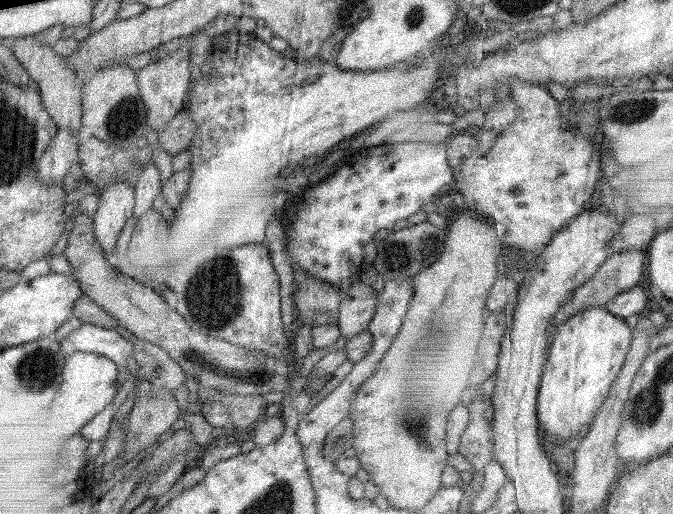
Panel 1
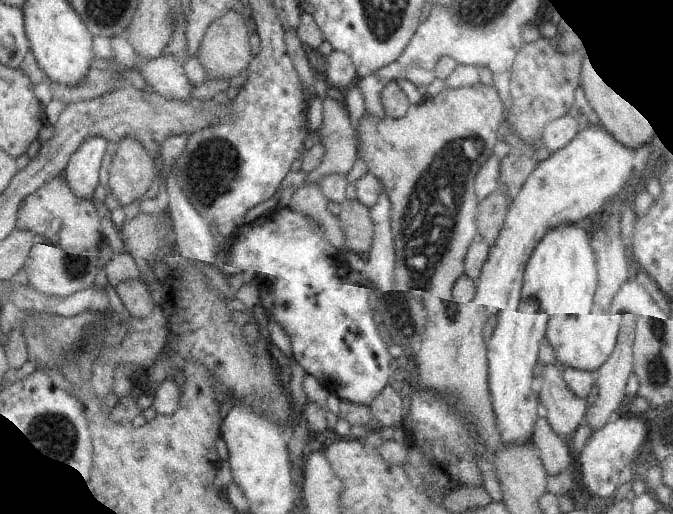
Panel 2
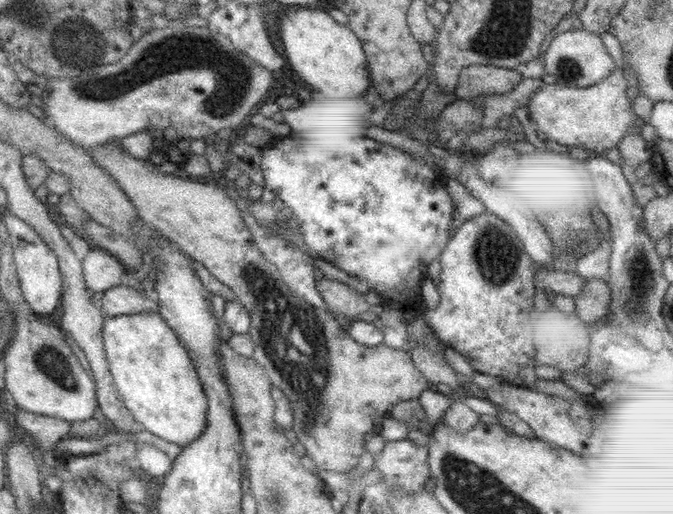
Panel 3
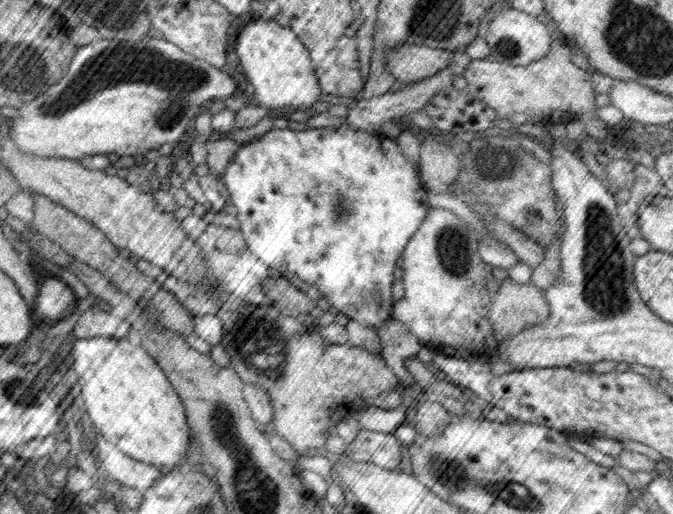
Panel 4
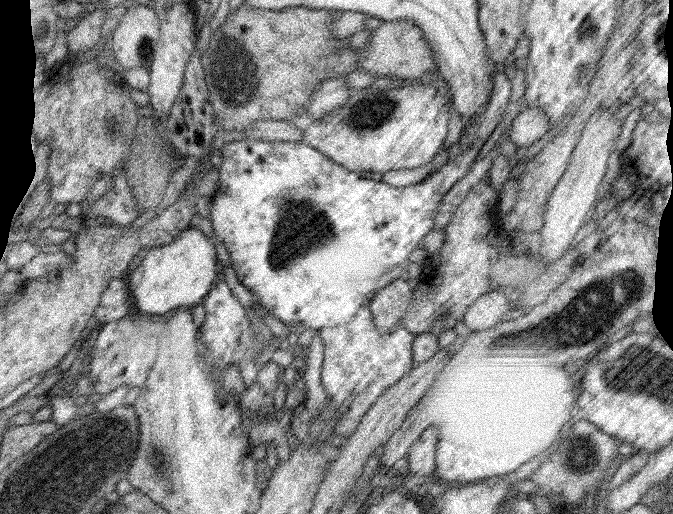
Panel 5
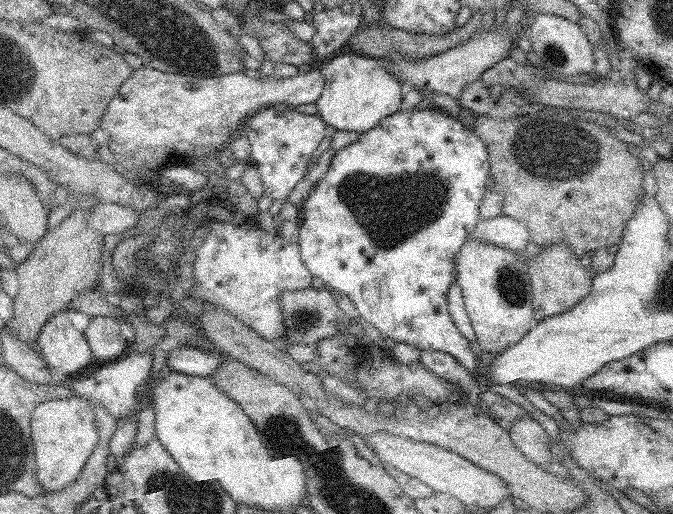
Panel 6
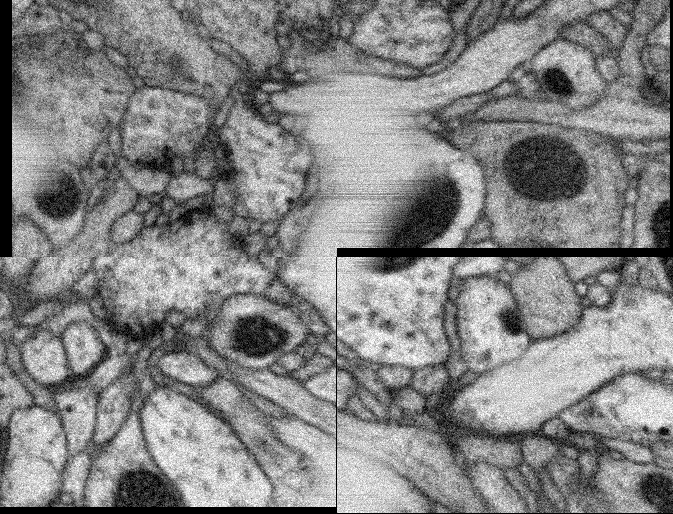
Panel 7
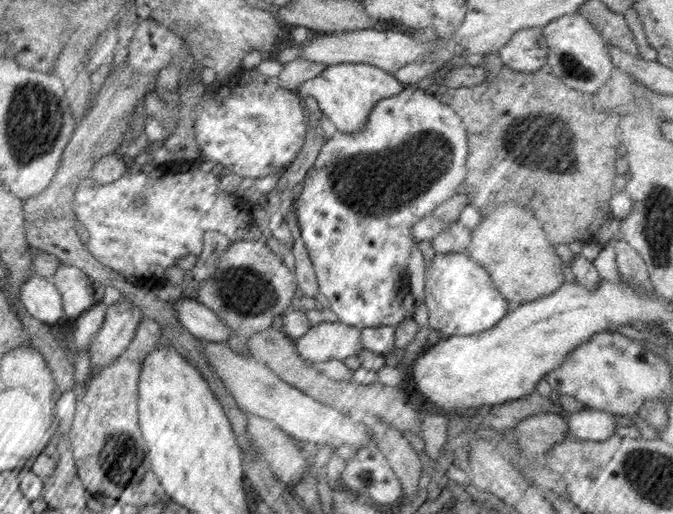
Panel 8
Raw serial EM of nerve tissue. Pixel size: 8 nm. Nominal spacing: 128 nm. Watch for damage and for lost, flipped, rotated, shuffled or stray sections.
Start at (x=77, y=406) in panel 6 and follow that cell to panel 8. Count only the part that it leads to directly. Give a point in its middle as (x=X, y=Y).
(x=16, y=421)

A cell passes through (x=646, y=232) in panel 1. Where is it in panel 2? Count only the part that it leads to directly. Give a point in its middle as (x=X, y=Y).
(x=552, y=449)

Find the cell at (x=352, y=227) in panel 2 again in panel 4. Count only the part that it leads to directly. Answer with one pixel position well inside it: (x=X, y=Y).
(x=287, y=300)

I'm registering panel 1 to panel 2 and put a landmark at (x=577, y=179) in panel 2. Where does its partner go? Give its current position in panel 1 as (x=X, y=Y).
(x=533, y=499)

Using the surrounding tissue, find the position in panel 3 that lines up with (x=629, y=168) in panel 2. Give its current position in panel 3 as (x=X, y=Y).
(x=173, y=510)

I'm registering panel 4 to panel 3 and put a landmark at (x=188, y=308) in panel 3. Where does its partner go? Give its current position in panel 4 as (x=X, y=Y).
(x=149, y=320)

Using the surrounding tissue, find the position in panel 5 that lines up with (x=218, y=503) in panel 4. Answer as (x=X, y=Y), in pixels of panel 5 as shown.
(x=601, y=353)

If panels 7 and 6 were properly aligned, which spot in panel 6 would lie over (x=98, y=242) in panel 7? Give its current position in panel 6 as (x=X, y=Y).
(x=97, y=226)

